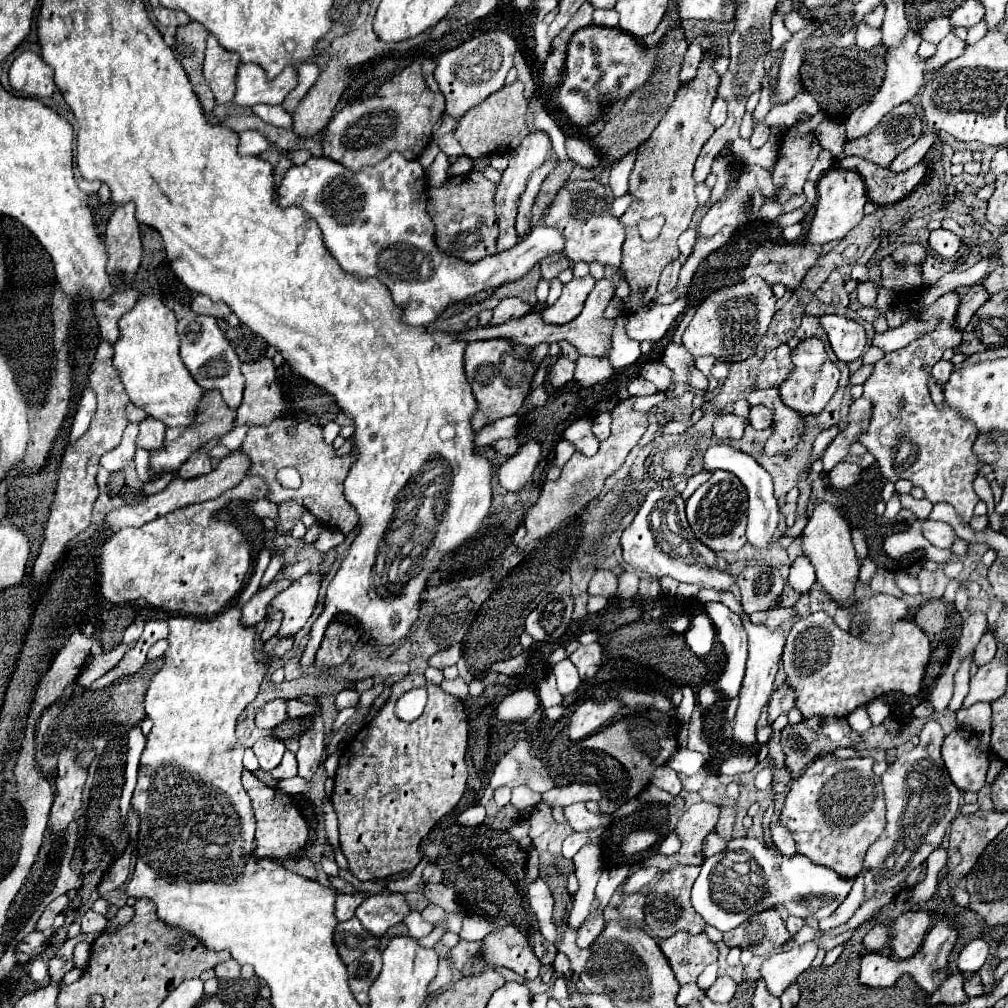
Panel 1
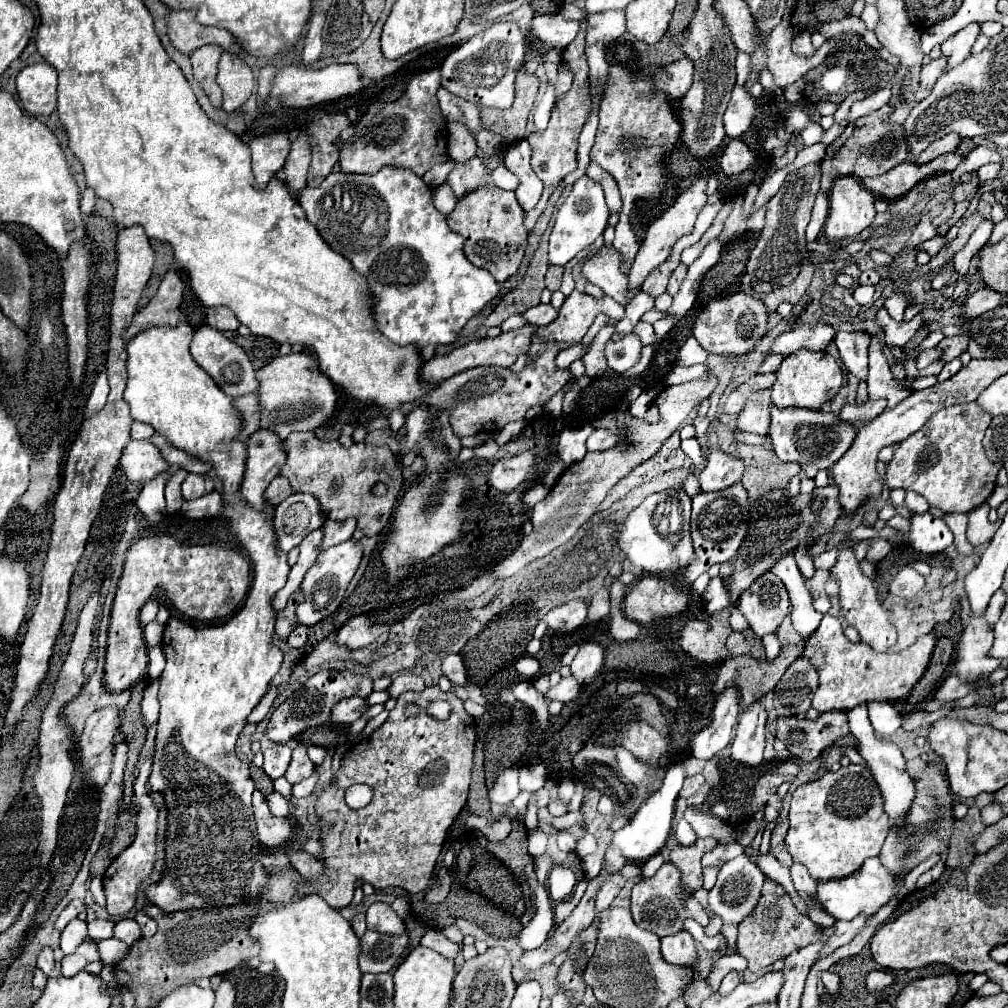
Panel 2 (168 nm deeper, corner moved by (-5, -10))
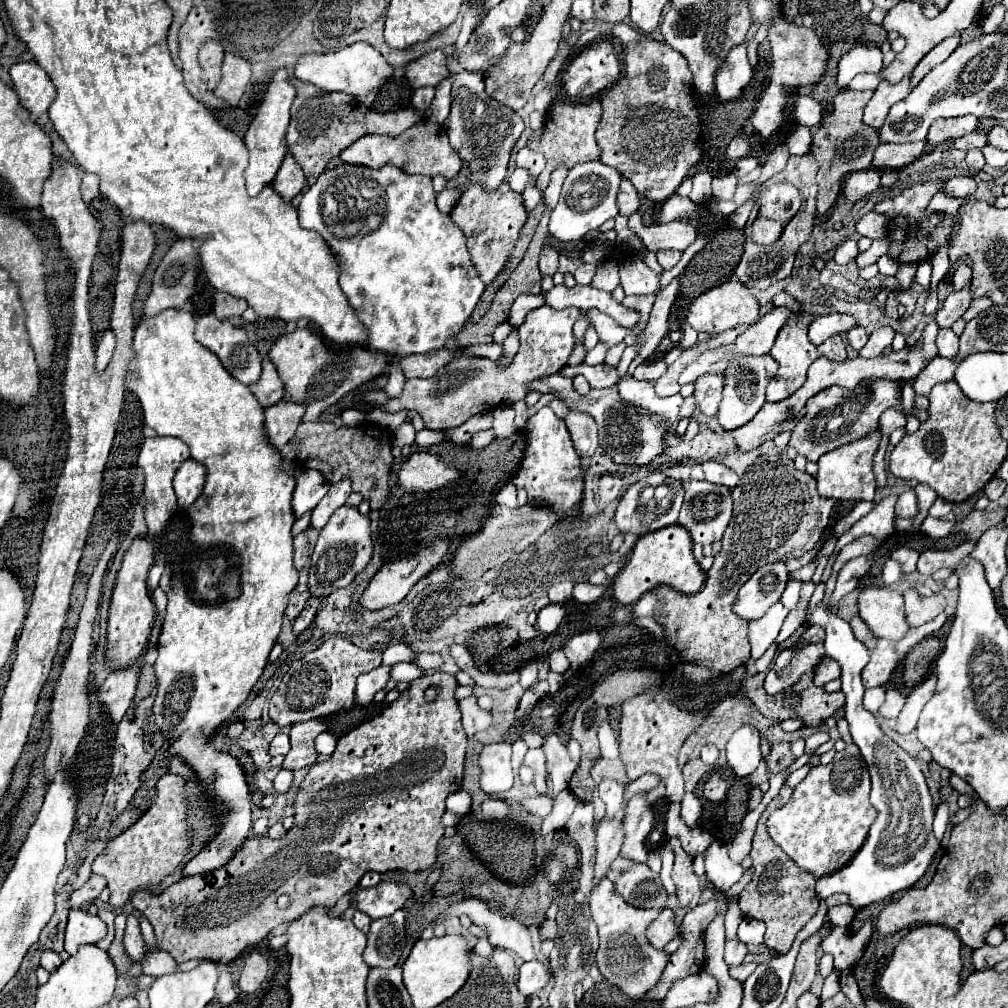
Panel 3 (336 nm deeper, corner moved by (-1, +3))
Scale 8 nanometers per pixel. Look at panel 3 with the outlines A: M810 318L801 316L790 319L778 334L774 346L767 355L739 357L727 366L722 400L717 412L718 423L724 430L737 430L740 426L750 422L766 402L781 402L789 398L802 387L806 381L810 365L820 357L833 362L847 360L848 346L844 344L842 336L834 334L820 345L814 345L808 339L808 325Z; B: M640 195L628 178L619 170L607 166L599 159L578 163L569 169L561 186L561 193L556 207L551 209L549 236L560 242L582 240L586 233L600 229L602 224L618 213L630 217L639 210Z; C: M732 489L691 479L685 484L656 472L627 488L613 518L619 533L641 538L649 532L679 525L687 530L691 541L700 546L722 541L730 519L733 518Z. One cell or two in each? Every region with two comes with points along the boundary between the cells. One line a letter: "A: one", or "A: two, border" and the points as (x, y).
A: two, border (768, 354), (777, 363), (778, 367), (764, 391), (764, 398), (767, 401)
B: two, border (622, 176), (616, 192), (616, 204), (619, 212)
C: two, border (685, 484), (681, 504), (677, 524)

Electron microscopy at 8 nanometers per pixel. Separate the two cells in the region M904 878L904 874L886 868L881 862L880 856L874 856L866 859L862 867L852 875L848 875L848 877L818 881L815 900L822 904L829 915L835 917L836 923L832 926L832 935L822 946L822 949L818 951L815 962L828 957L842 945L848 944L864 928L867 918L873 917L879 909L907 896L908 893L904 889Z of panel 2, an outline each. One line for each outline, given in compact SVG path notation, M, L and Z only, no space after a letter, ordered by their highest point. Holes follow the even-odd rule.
M874 856L866 859L862 867L848 877L818 881L815 900L836 920L850 921L856 916L871 918L885 905L895 900L900 901L907 896L904 878L904 874L886 868L880 856Z
M856 916L850 921L836 920L836 923L832 926L833 933L825 945L822 946L822 949L818 951L815 962L818 962L819 959L824 959L824 957L828 957L828 955L834 953L842 945L848 944L864 928L866 920L867 918L864 918L864 916Z

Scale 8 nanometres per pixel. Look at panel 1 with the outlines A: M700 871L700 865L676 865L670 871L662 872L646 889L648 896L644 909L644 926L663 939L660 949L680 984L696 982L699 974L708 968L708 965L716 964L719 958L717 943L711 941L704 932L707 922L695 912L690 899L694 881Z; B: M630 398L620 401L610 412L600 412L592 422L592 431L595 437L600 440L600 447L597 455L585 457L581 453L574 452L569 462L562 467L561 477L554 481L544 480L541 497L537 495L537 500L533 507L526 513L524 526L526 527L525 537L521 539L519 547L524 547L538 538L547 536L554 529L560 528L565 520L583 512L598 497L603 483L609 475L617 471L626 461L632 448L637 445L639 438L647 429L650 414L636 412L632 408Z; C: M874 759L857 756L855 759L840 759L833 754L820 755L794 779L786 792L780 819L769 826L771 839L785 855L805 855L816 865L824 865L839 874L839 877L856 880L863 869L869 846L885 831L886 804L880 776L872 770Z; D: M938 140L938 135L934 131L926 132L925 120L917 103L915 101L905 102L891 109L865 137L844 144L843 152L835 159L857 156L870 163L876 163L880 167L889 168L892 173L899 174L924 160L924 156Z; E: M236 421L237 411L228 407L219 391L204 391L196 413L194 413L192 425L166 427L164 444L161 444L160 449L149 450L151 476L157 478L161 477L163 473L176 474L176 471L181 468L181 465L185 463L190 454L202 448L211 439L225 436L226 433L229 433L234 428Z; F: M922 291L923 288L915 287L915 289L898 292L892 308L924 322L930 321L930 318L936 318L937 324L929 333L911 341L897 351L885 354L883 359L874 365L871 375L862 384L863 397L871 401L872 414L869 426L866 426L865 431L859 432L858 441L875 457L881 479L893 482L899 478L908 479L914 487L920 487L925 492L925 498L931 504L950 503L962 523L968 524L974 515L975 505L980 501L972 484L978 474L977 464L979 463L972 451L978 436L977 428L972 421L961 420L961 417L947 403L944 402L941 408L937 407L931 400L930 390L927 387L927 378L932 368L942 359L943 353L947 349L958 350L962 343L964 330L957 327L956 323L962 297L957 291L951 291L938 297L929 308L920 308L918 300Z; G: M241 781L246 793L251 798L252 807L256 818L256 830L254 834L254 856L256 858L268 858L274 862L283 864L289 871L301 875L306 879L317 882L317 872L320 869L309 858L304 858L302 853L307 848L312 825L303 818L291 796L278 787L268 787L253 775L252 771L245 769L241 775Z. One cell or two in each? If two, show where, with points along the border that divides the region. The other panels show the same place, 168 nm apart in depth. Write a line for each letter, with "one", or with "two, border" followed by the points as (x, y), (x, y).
A: two, border (703, 932), (692, 934), (681, 930), (663, 940)
B: two, border (610, 413), (611, 424), (609, 426), (609, 433), (604, 439), (600, 440)
C: two, border (780, 819), (780, 822), (788, 830), (794, 841), (796, 853)
D: two, border (926, 132), (905, 148), (888, 167)
E: one
F: one
G: one

